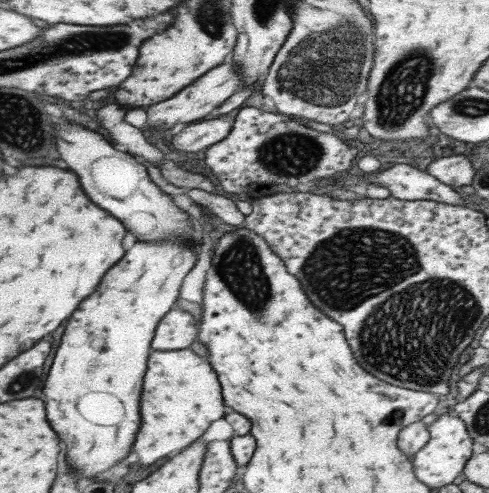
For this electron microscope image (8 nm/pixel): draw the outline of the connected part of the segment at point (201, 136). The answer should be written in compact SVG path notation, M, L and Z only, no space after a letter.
M199 120L199 122L193 122L193 124L187 124L179 134L175 134L171 138L171 144L173 148L179 152L185 152L187 156L203 150L203 148L209 148L211 144L223 140L227 134L229 134L229 128L233 124L225 122L225 120Z

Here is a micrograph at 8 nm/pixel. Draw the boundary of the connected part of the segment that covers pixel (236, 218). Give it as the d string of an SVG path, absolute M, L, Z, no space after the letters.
M189 188L187 190L189 198L199 204L201 208L205 208L207 212L211 212L213 216L221 218L223 222L227 224L233 224L233 226L241 226L245 216L235 208L235 202L233 198L227 198L227 196L217 196L217 194L207 194L203 190L197 190L197 188Z

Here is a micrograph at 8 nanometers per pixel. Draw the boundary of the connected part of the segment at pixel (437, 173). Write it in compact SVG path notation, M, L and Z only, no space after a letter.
M447 156L433 160L425 168L425 174L429 174L429 178L435 182L443 182L451 188L461 188L473 182L473 168L465 156Z

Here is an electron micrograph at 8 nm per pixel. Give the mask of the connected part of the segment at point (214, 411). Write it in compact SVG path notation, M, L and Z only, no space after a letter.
M191 350L149 354L139 408L141 428L131 450L137 454L137 464L143 468L153 466L167 456L177 456L181 450L197 442L213 420L225 418L215 372L207 364L207 358L201 358Z

